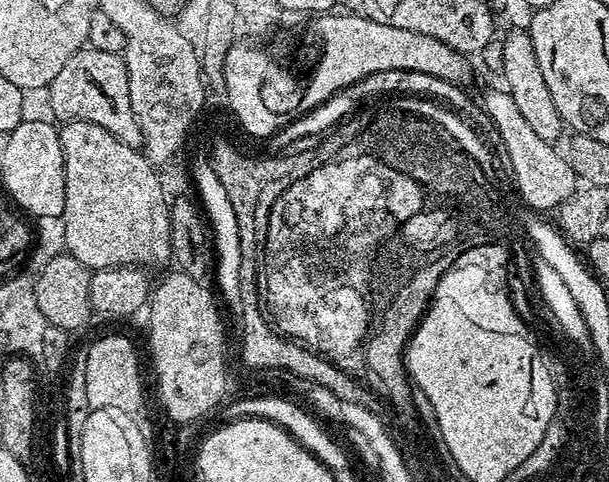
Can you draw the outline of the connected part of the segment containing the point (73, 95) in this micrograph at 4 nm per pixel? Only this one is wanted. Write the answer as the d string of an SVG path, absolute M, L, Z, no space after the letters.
M84 47L68 59L65 67L57 71L51 81L51 109L60 117L60 122L84 121L105 127L121 143L136 147L143 144L143 129L133 115L133 103L129 103L129 75L122 56L109 51L97 51Z

